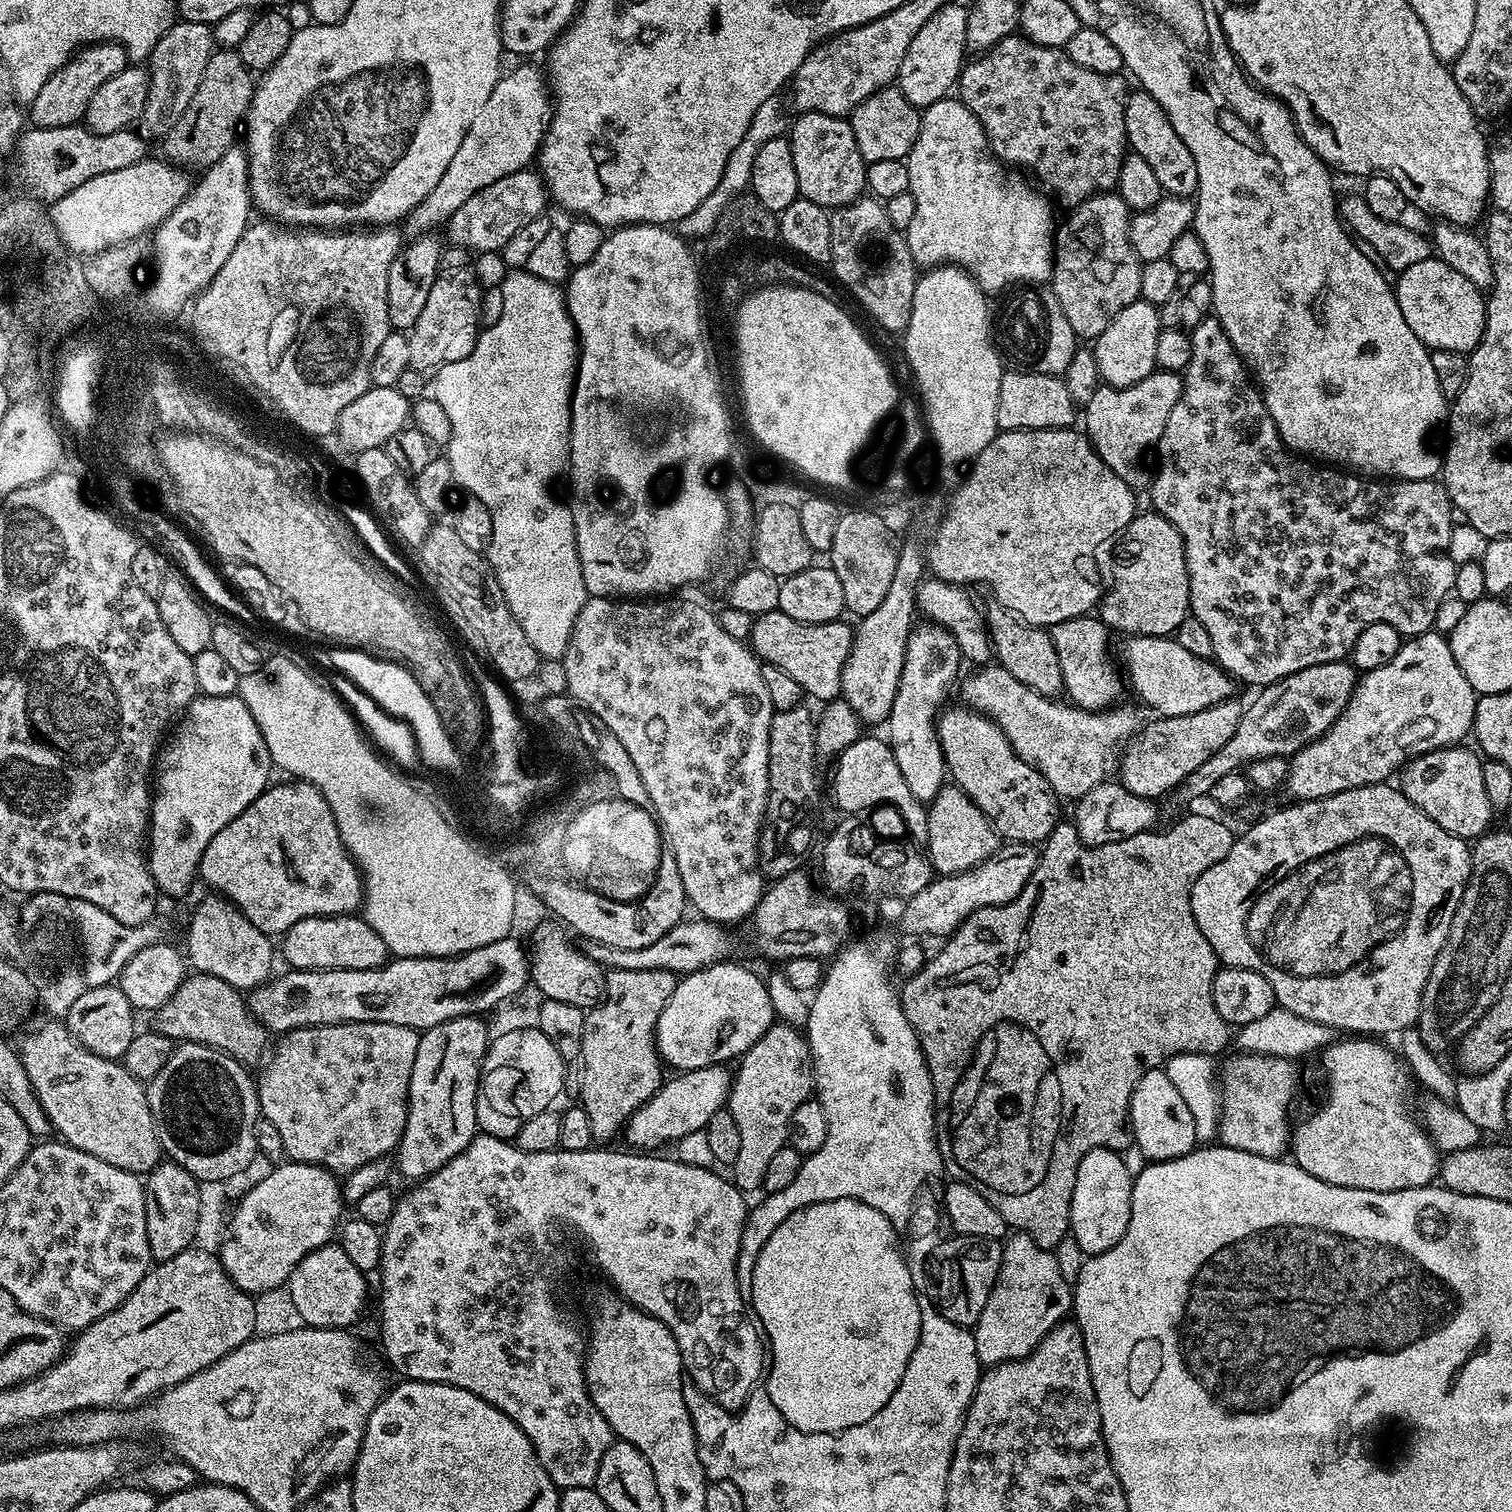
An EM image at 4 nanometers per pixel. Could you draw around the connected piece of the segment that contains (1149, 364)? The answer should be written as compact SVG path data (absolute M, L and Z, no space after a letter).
M1142 299L1135 300L1130 302L1130 306L1126 306L1126 310L1118 310L1110 326L1106 326L1106 330L1102 330L1102 334L1096 337L1092 353L1100 379L1107 387L1134 386L1134 382L1142 382L1142 378L1157 371L1155 354L1162 329L1160 312L1161 309L1157 305Z

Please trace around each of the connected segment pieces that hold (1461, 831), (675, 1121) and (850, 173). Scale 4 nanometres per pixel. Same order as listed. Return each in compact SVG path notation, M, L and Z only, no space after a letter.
M1464 747L1439 748L1415 756L1399 773L1398 787L1414 806L1434 818L1442 830L1472 842L1489 831L1491 824L1488 823L1494 819L1494 813L1490 798L1486 798L1486 785L1482 782L1484 760L1471 747Z
M725 1065L702 1066L673 1076L676 1076L673 1080L665 1079L660 1089L628 1120L626 1133L633 1149L660 1150L663 1144L671 1145L686 1138L686 1134L703 1132L717 1110L727 1105L733 1073Z
M800 112L790 128L790 143L794 154L794 174L798 174L798 190L803 199L818 206L835 210L861 199L866 188L866 165L854 142L854 130L843 116L831 116L821 112Z

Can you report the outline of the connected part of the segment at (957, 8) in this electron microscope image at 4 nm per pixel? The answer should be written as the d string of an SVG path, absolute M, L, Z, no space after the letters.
M945 2L942 10L935 12L930 22L926 22L926 26L914 34L914 42L910 42L906 58L902 58L898 87L915 108L929 108L934 102L945 99L951 93L948 92L951 88L953 91L957 87L960 71L966 63L964 52L969 51L966 42L967 17L968 8L965 5Z

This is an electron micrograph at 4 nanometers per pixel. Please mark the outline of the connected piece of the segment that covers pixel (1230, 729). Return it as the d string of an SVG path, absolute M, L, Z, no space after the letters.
M1229 698L1198 714L1165 716L1153 719L1153 724L1145 723L1142 731L1133 736L1123 749L1122 759L1118 764L1119 783L1142 798L1159 801L1159 796L1166 795L1171 788L1179 789L1184 779L1194 774L1194 770L1198 770L1198 766L1202 766L1206 758L1218 754L1218 750L1222 750L1222 746L1226 746L1226 742L1234 738L1241 711L1242 704L1236 698Z

